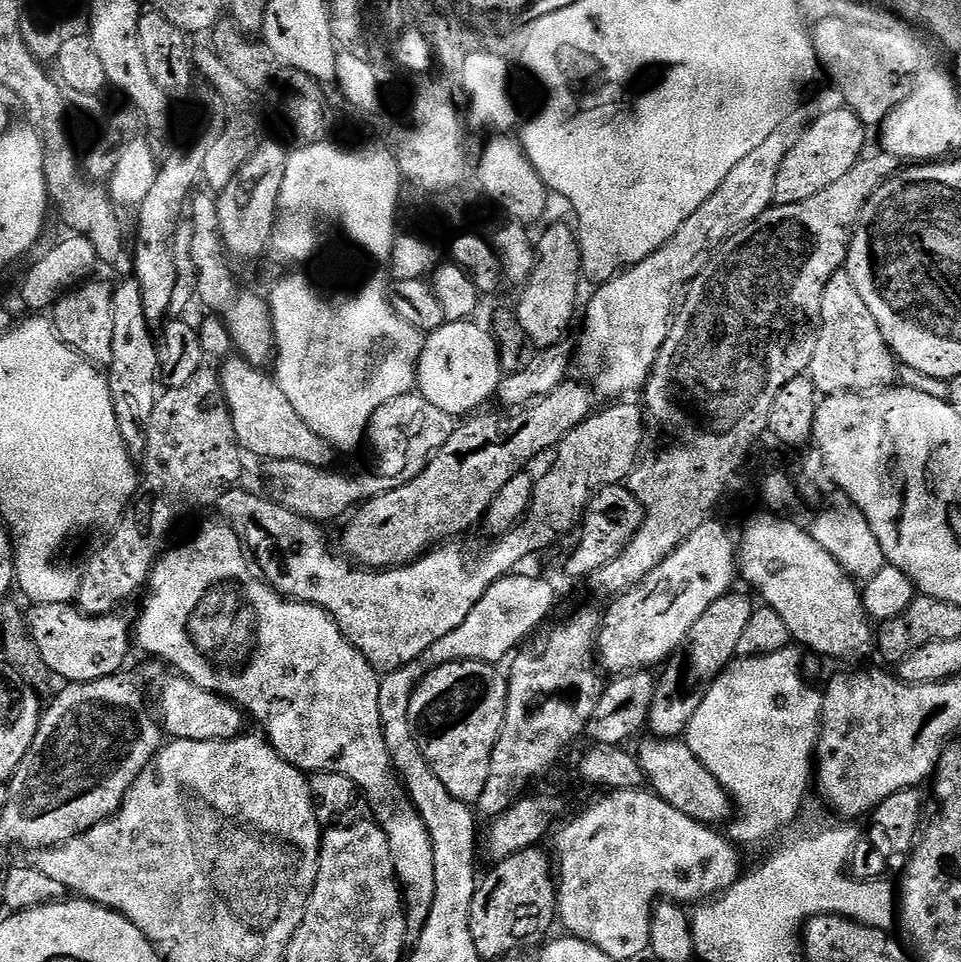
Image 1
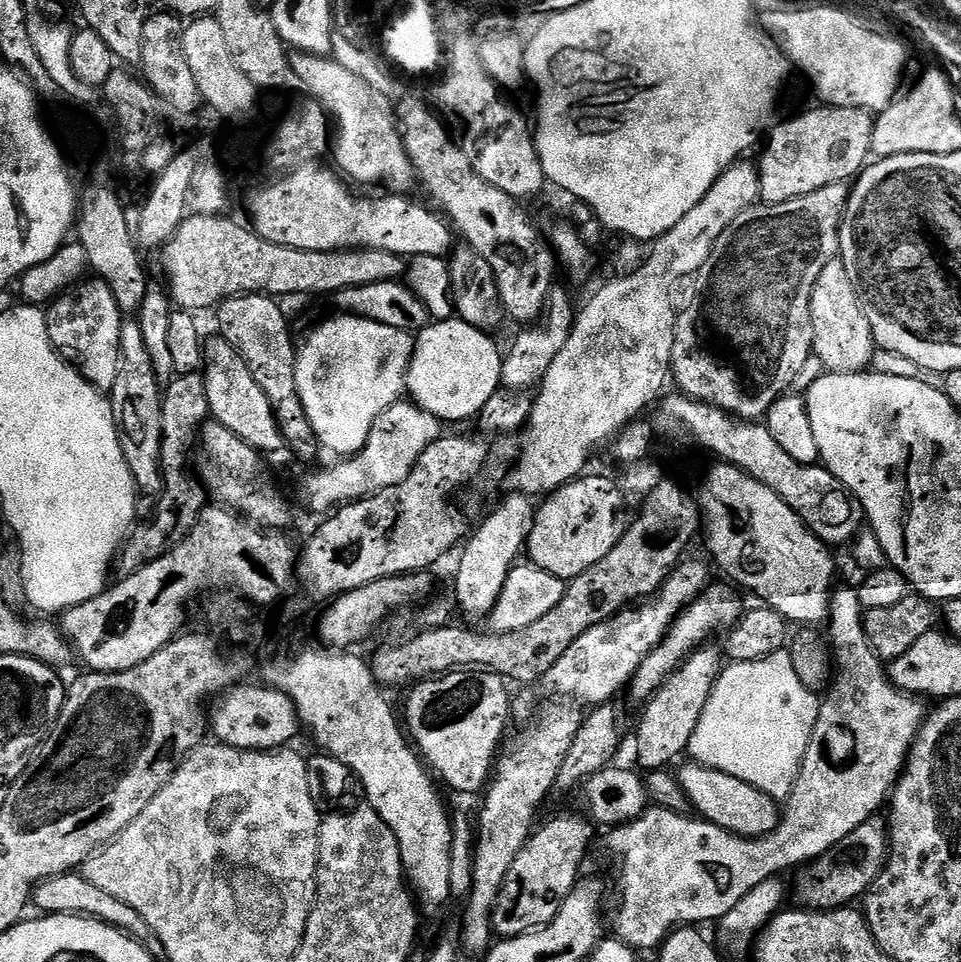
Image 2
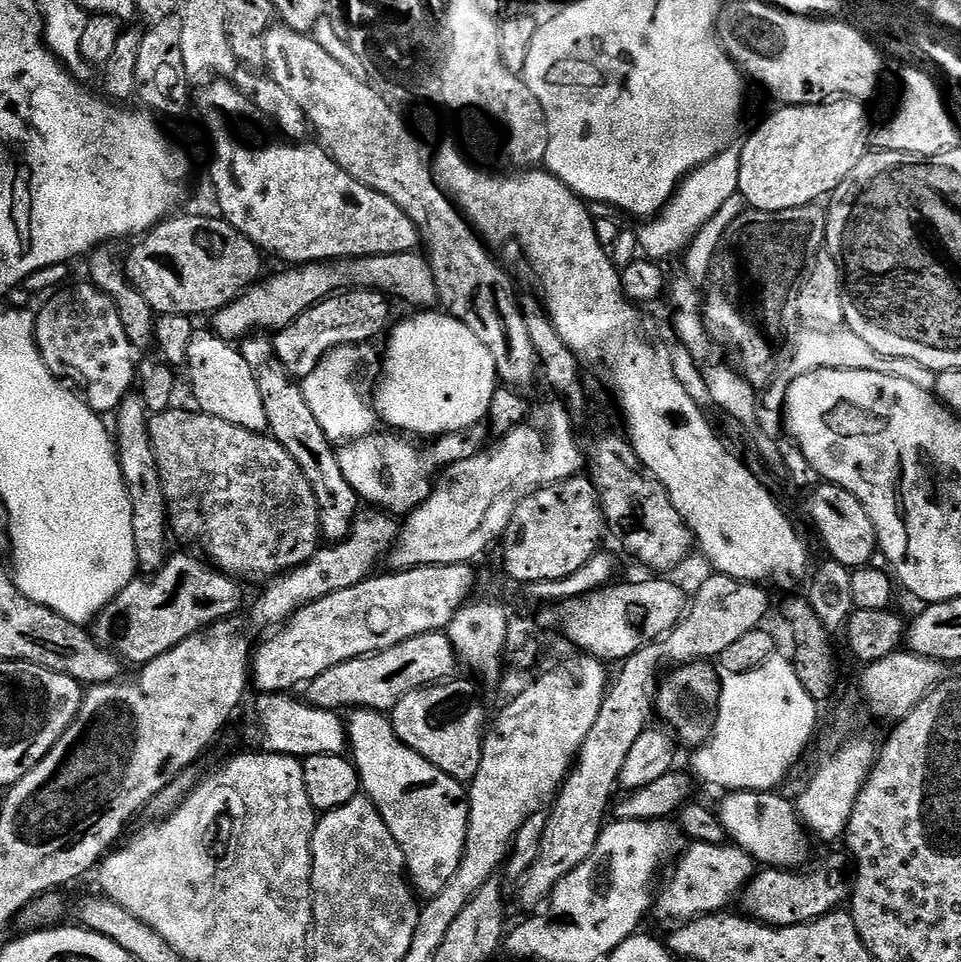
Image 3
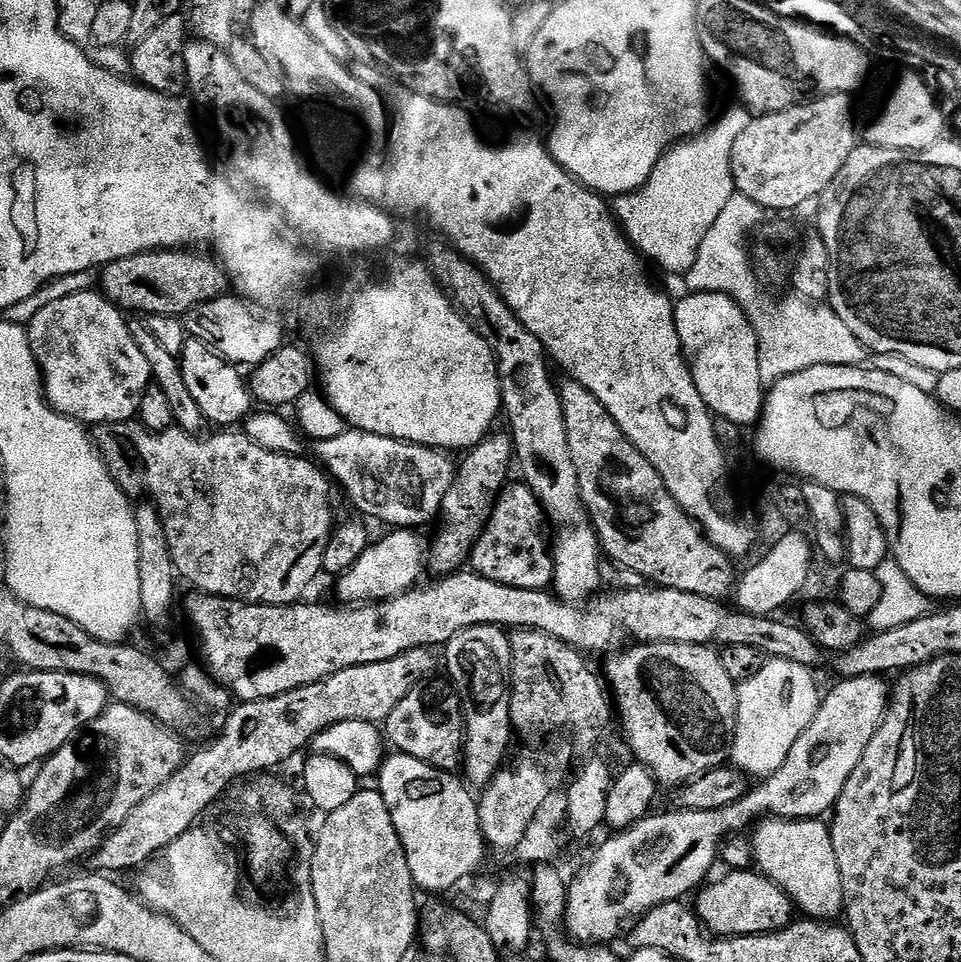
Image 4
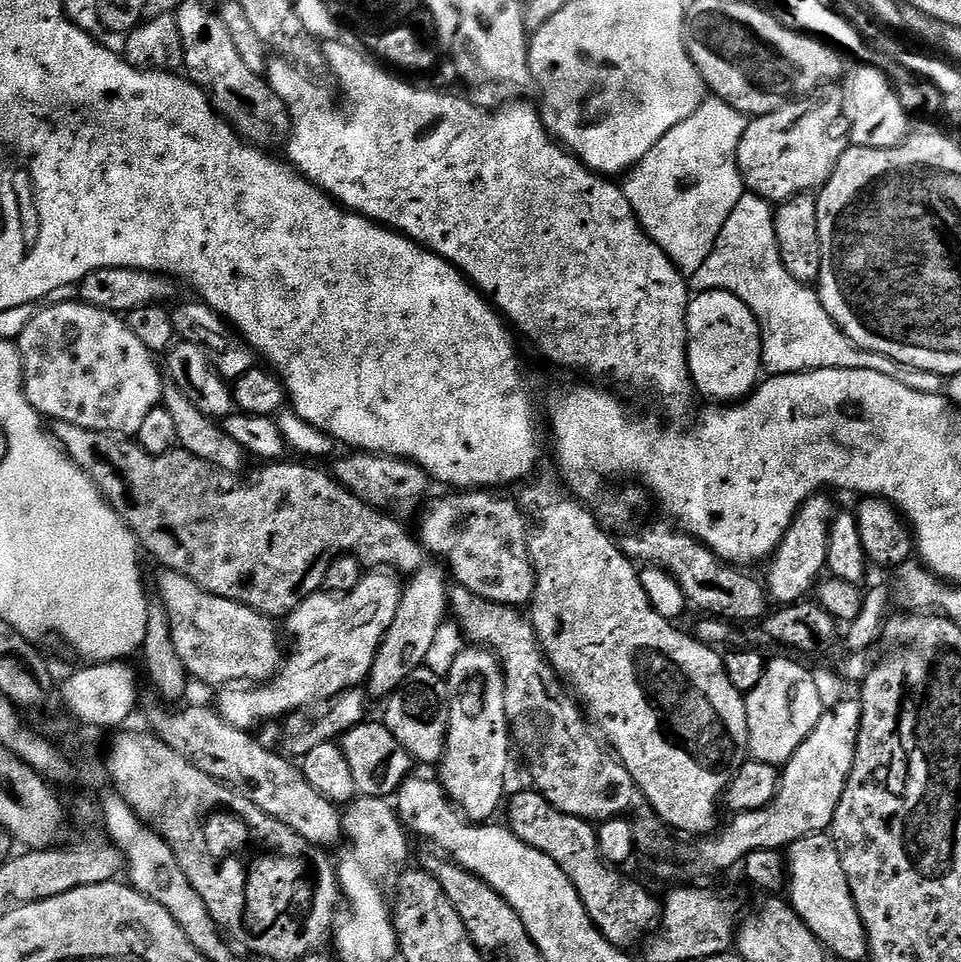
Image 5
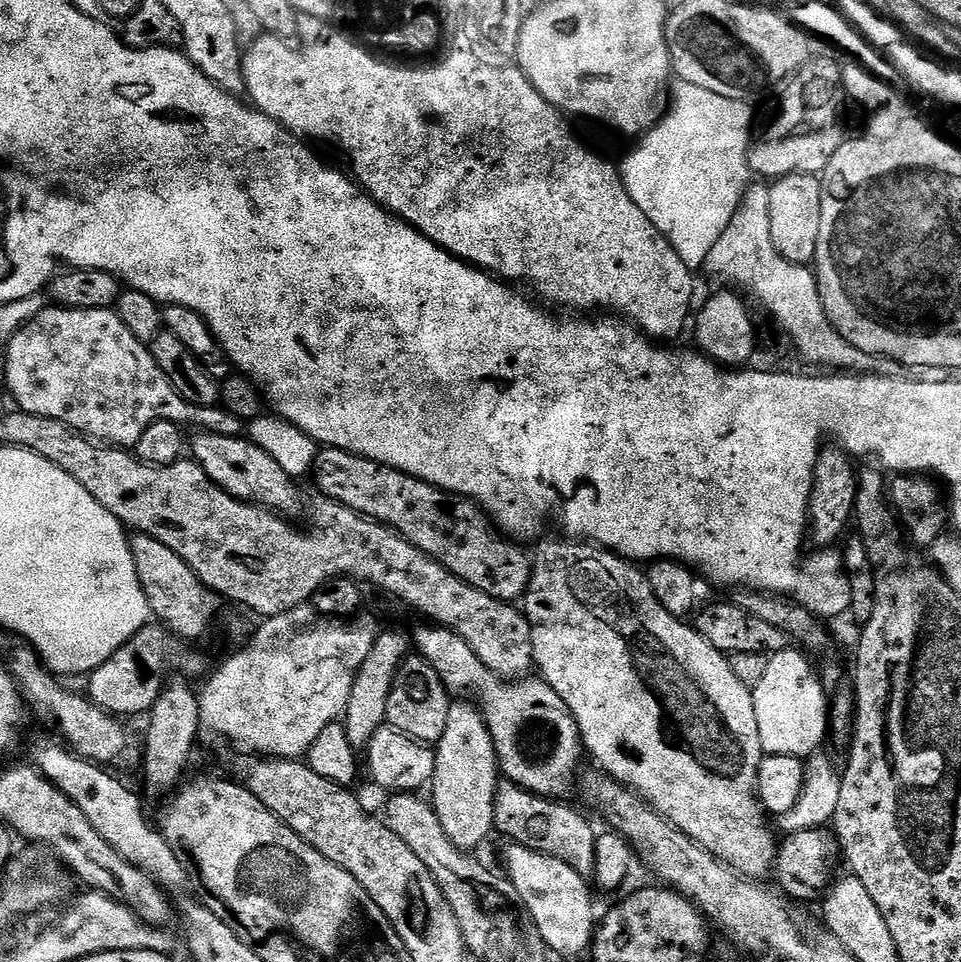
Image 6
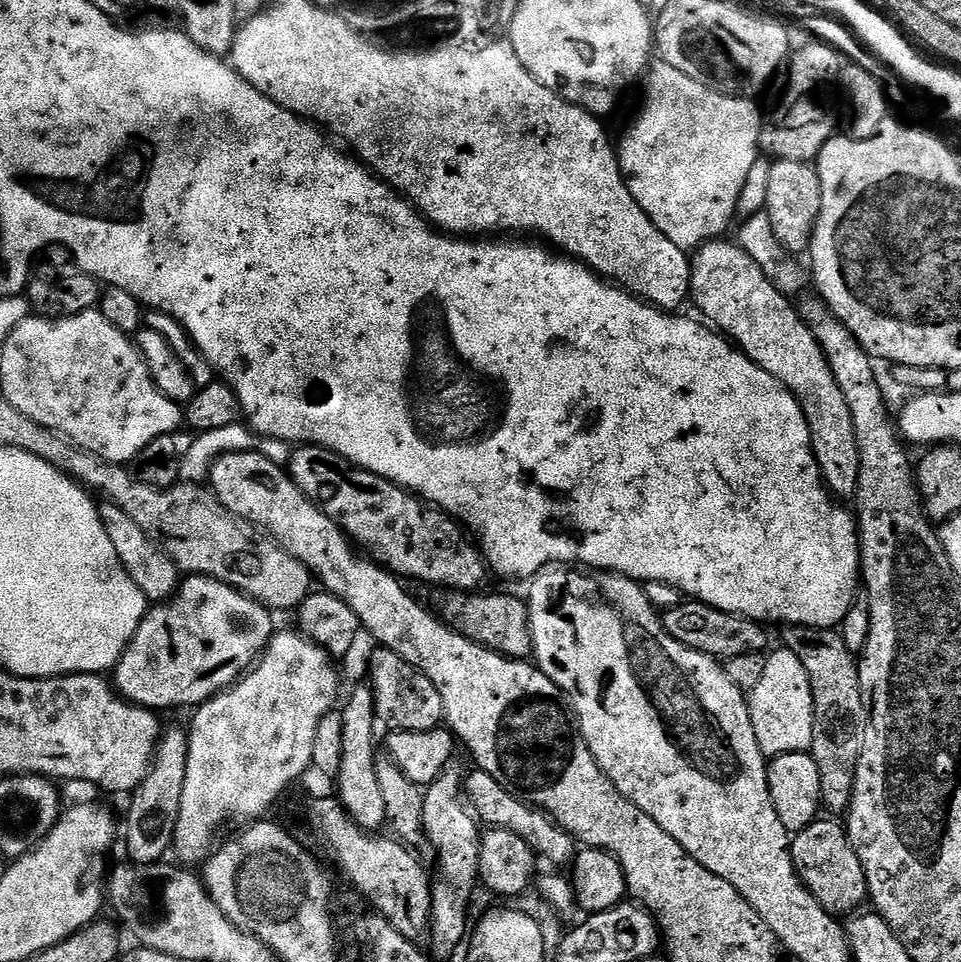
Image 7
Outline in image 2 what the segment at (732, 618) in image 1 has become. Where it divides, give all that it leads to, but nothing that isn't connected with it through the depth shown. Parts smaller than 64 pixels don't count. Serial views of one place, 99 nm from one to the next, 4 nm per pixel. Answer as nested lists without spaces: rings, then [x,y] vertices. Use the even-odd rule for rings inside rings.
[[[705,646],[699,648],[693,656],[688,657],[677,668],[670,678],[652,695],[651,700],[643,705],[644,713],[640,716],[640,725],[636,728],[636,760],[644,767],[644,770],[664,770],[681,755],[687,753],[690,738],[694,738],[694,730],[702,718],[702,710],[706,710],[706,702],[710,698],[712,688],[716,685],[716,678],[722,671],[722,652],[719,647]]]

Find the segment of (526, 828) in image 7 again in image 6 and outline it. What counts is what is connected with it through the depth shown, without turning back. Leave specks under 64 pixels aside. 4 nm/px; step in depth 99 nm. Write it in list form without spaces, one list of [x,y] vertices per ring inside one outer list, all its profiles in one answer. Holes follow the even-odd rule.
[[[507,782],[497,783],[496,793],[494,794],[494,822],[496,823],[495,831],[497,833],[501,832],[501,834],[506,838],[505,841],[511,842],[513,844],[521,844],[523,848],[529,848],[535,852],[541,852],[550,858],[558,858],[558,862],[566,862],[566,866],[570,866],[576,870],[580,876],[585,878],[591,877],[593,875],[592,867],[594,866],[594,850],[596,849],[596,838],[598,835],[597,829],[592,829],[591,822],[588,821],[582,813],[575,812],[575,810],[572,809],[570,805],[564,803],[568,802],[561,802],[559,799],[549,798],[547,796],[536,796],[533,794],[533,792],[528,792],[525,790],[525,788],[520,788],[516,784],[510,784]]]

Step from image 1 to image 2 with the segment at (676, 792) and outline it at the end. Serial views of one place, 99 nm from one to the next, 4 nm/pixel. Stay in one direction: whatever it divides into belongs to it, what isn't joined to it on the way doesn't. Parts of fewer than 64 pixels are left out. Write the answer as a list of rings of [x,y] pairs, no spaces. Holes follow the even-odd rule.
[[[688,762],[681,772],[678,772],[680,790],[687,798],[689,805],[696,808],[701,817],[709,824],[716,824],[726,829],[734,836],[759,838],[770,834],[780,825],[781,809],[777,801],[767,796],[762,790],[742,782],[725,772],[706,768],[703,764]]]

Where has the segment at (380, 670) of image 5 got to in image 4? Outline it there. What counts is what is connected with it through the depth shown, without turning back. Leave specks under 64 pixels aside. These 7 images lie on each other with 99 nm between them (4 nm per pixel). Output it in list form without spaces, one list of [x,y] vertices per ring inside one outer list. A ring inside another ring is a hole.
[[[508,430],[496,431],[489,431],[482,442],[467,449],[465,456],[468,457],[459,461],[454,482],[450,490],[446,490],[446,498],[440,507],[440,529],[436,537],[430,540],[430,551],[426,557],[427,567],[431,571],[433,568],[437,577],[461,571],[469,563],[472,549],[476,547],[478,538],[488,525],[488,519],[492,517],[492,508],[509,483],[508,463],[511,465],[514,460],[512,434]]]

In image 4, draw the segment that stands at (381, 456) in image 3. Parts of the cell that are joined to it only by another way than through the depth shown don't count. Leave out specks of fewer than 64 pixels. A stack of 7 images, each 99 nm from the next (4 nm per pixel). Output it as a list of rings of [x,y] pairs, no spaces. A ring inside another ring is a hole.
[[[355,430],[342,431],[338,438],[317,440],[314,448],[319,467],[326,470],[335,483],[337,480],[344,487],[349,502],[361,512],[357,512],[359,515],[369,521],[381,520],[384,524],[392,524],[388,526],[396,530],[420,530],[423,524],[430,523],[432,519],[433,523],[439,517],[446,490],[450,490],[458,467],[457,461],[452,461],[447,451]]]

